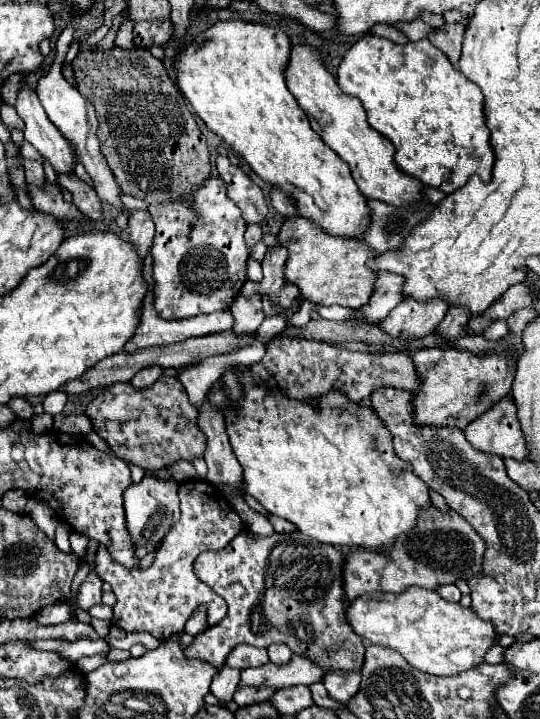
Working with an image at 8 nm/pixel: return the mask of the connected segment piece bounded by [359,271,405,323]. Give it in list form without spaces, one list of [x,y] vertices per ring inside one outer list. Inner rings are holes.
[[[381,271],[377,275],[379,277],[375,281],[375,293],[373,293],[369,305],[359,309],[369,319],[369,323],[381,323],[381,319],[385,319],[389,315],[389,311],[395,309],[397,303],[403,301],[405,277],[389,273],[389,271]]]

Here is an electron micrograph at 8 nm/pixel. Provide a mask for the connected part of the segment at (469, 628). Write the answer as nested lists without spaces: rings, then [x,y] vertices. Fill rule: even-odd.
[[[409,587],[409,591],[391,595],[391,593],[367,593],[357,597],[347,609],[347,621],[353,631],[367,639],[373,645],[381,645],[401,653],[415,669],[421,669],[431,675],[453,677],[463,671],[469,671],[483,663],[485,653],[497,641],[497,631],[491,621],[481,619],[471,609],[463,609],[461,603],[449,603],[439,597],[437,591],[427,591],[423,587]]]

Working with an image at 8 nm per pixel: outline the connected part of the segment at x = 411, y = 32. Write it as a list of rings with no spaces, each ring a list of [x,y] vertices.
[[[415,19],[415,21],[403,21],[403,23],[397,23],[395,25],[399,31],[403,31],[411,41],[419,41],[423,37],[427,37],[433,27],[429,27],[423,19]]]

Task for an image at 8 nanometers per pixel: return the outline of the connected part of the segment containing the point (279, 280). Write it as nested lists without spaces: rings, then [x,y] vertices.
[[[277,239],[277,245],[267,251],[267,255],[261,263],[263,265],[263,281],[261,283],[247,281],[241,289],[241,293],[243,295],[253,295],[253,293],[269,295],[271,301],[277,301],[283,305],[283,309],[289,309],[291,303],[295,301],[295,297],[299,295],[299,289],[285,279],[287,255],[289,255],[287,249]]]

